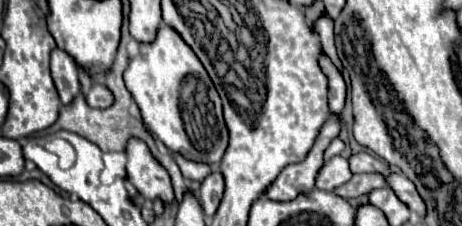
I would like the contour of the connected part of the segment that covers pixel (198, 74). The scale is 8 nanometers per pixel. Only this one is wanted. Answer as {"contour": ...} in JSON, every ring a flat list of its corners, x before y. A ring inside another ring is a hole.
{"contour":[[161,23,161,27,157,29,157,37,151,43,139,43,141,47,141,59,131,59,127,69,125,69,125,85,129,89,129,93,133,95,143,123,145,127,159,137,159,141,169,149,169,151,177,151,181,153,185,159,191,161,201,161,201,163,209,163,215,165,221,161,225,149,227,149,227,129,223,123,223,115,221,115,221,99,217,89,213,87,205,67,201,65,201,61,197,59,197,55,193,53,193,49,181,39,181,35,177,35,177,31,173,31,173,27],[179,99,185,99,185,119,181,117,181,105]]}

